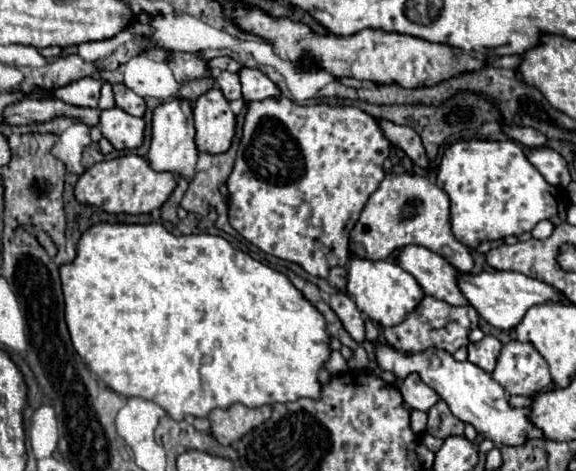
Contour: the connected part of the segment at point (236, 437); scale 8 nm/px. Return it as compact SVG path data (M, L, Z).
M232 405L230 409L214 409L208 419L210 419L210 433L220 445L232 445L240 441L248 431L258 427L270 417L272 409L260 407L260 409L248 409L244 405Z

